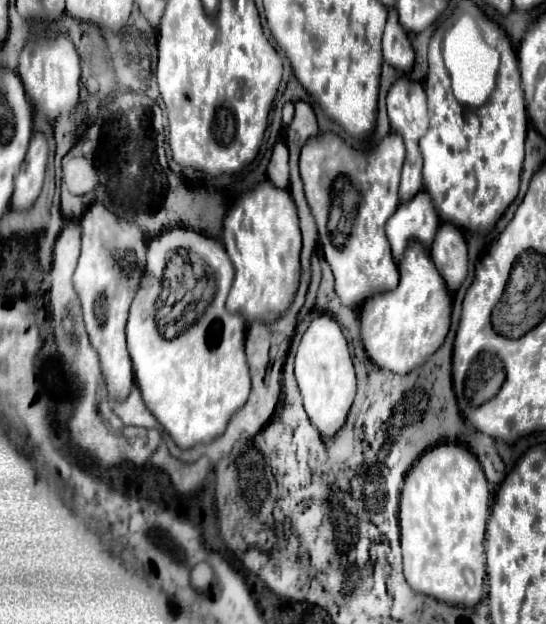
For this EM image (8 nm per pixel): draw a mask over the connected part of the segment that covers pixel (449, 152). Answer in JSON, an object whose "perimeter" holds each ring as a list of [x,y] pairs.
{"perimeter":[[[481,22],[487,42],[493,44],[501,54],[497,88],[493,96],[481,110],[472,110],[471,122],[468,122],[467,108],[455,100],[441,56],[441,40],[447,26],[439,26],[429,42],[429,72],[425,80],[429,130],[419,142],[423,154],[423,188],[433,198],[439,218],[443,222],[455,224],[457,228],[477,232],[495,226],[519,192],[527,130],[527,110],[519,78],[519,62],[511,40],[495,22]]]}

